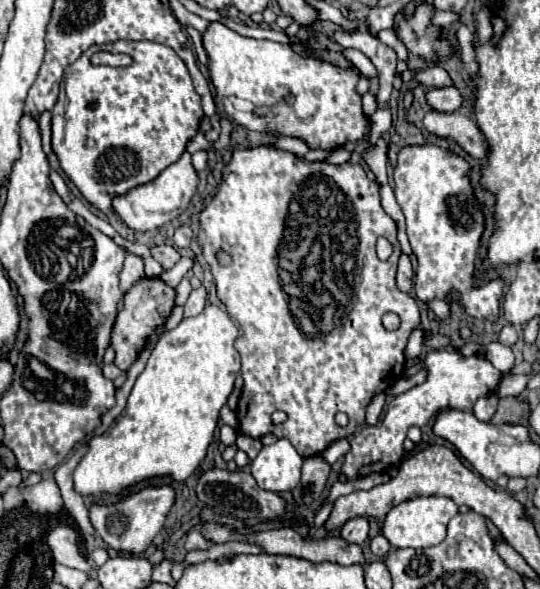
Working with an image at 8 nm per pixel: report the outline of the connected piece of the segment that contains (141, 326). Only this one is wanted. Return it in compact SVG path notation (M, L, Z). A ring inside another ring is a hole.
M146 277L146 279L138 281L124 295L124 309L116 317L116 323L114 323L114 329L112 329L112 339L110 339L110 345L116 351L114 363L122 371L126 371L136 361L136 357L144 349L146 339L150 337L152 331L156 331L160 325L164 325L172 307L174 307L174 289L168 287L166 283L162 283L160 279L148 279Z

